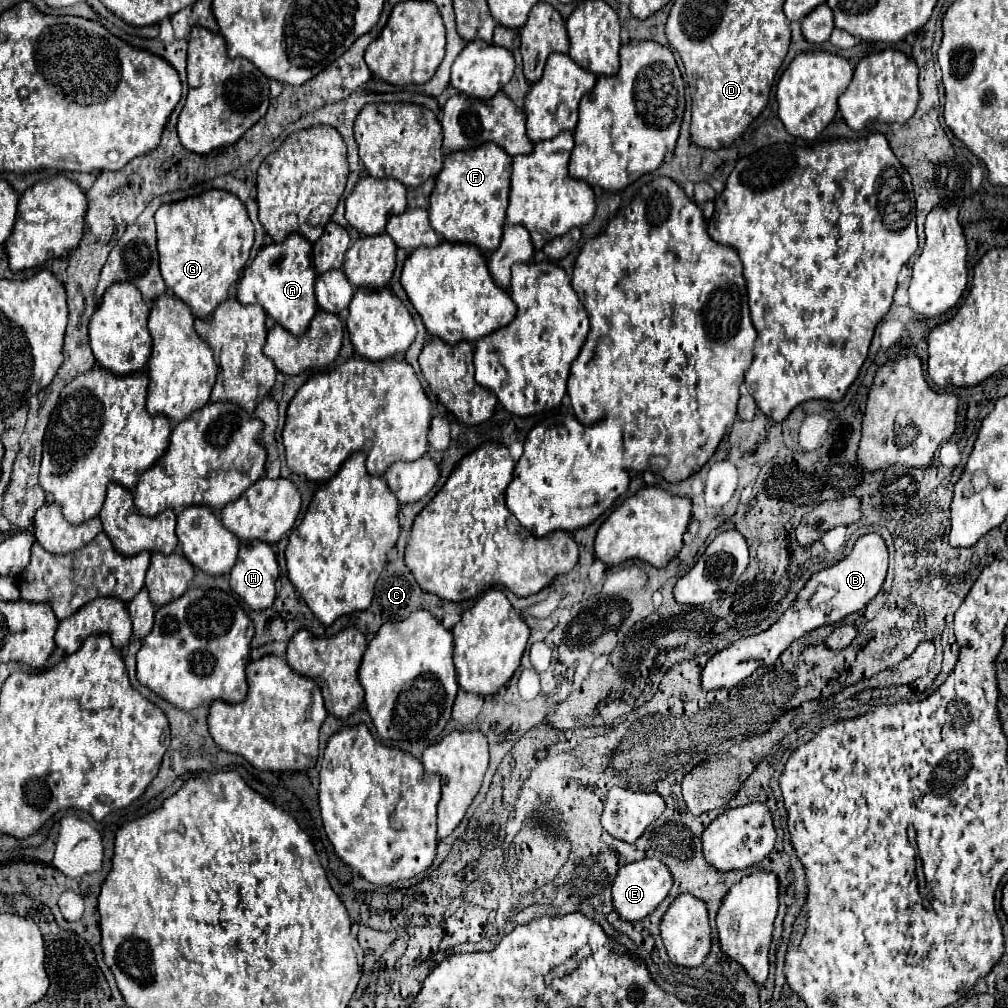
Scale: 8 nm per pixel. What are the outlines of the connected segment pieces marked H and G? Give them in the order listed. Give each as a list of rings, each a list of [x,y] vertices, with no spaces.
[[[247,541],[239,549],[239,559],[231,569],[231,589],[255,611],[269,609],[275,601],[275,581],[279,579],[277,557],[269,543]]]
[[[211,189],[201,197],[191,197],[159,207],[159,211],[155,213],[155,221],[159,267],[167,289],[183,299],[193,309],[195,317],[211,319],[217,305],[229,297],[229,287],[239,279],[239,271],[249,259],[249,251],[253,245],[253,223],[247,217],[245,205],[227,191]]]

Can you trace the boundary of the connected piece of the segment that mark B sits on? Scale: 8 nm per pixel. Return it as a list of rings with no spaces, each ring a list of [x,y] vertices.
[[[869,533],[857,539],[853,551],[839,563],[835,563],[829,569],[823,569],[815,573],[807,585],[799,591],[795,603],[763,633],[755,637],[743,637],[735,641],[731,647],[715,653],[701,675],[701,685],[705,691],[719,689],[719,687],[733,687],[741,683],[747,675],[751,675],[757,667],[761,665],[771,665],[777,661],[777,657],[799,637],[805,633],[825,625],[825,623],[835,623],[841,621],[843,617],[863,609],[881,589],[885,575],[887,575],[887,563],[889,563],[889,553],[887,545],[881,535]]]

